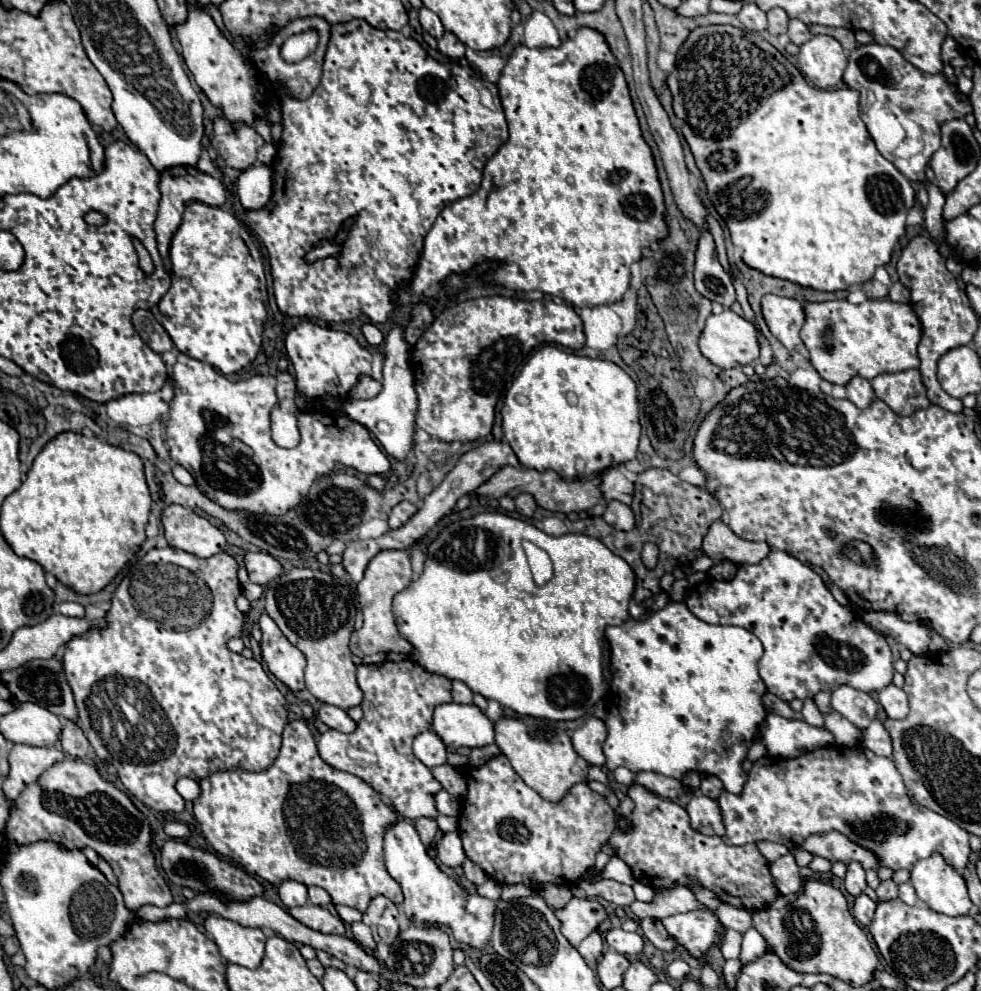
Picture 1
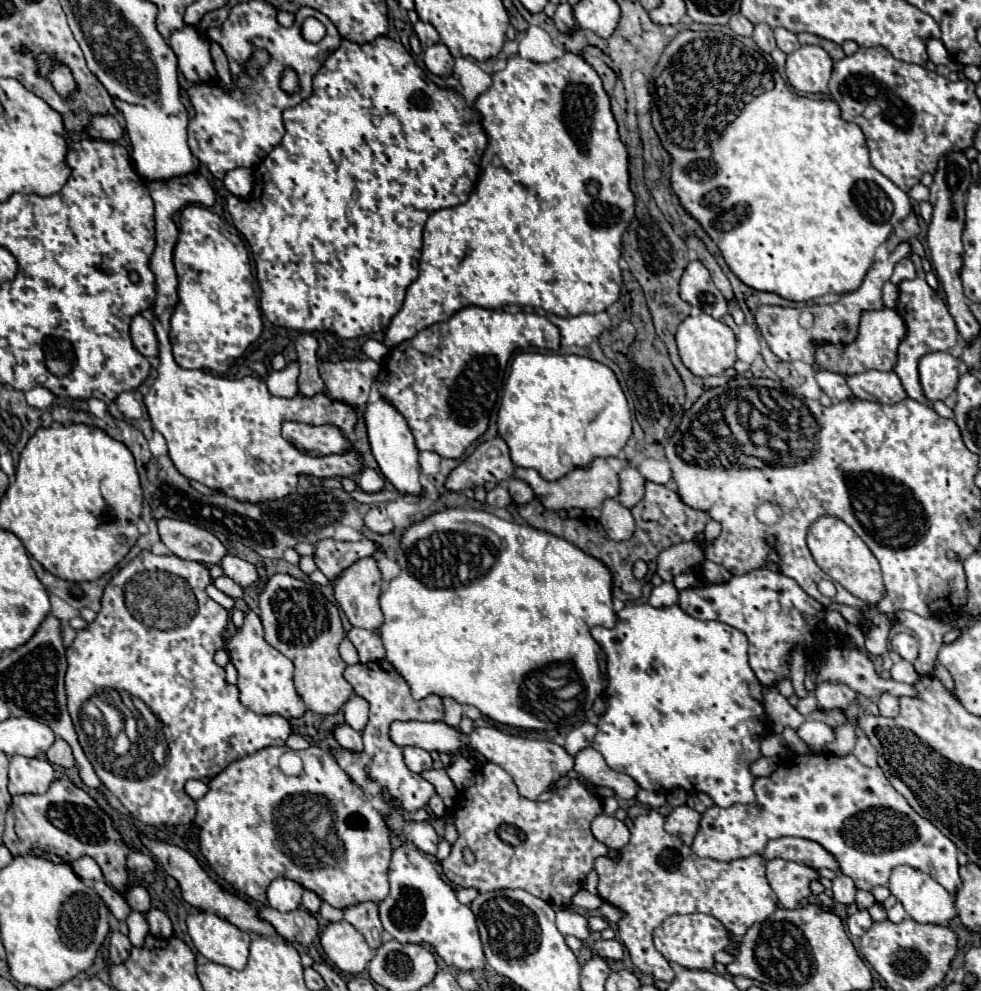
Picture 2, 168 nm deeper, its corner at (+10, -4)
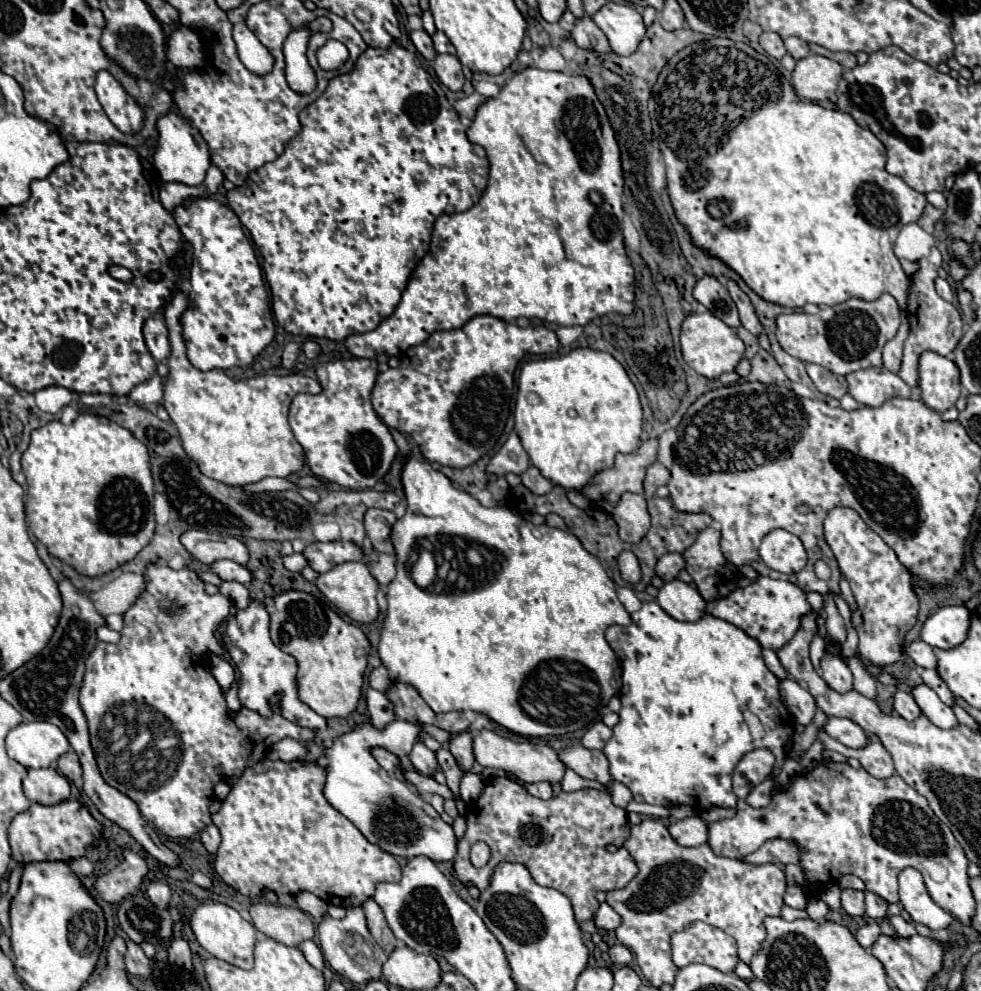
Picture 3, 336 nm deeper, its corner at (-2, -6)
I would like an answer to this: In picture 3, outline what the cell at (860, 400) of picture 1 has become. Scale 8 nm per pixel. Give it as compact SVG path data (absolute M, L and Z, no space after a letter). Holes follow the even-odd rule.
M806 364L806 372L808 376L812 378L814 386L826 394L826 396L832 396L832 398L842 398L844 394L848 394L848 384L846 384L846 378L844 376L838 376L838 374L832 374L830 370L824 370L822 366L816 366L816 364Z

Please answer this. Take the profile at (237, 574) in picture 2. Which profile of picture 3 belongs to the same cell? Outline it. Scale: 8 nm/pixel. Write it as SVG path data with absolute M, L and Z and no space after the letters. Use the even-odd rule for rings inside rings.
M220 560L220 562L212 562L210 570L220 578L220 580L236 580L240 584L246 584L252 580L252 574L248 572L248 568L232 562L232 560Z

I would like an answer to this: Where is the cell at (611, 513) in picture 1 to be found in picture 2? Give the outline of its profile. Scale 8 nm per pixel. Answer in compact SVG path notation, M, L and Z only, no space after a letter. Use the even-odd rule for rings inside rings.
M608 498L602 504L602 516L600 516L600 524L604 528L604 532L612 538L612 540L628 540L634 532L634 518L630 514L628 508L624 508L618 500Z

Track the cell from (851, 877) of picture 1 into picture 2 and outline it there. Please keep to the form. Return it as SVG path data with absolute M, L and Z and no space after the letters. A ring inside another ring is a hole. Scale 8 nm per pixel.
M838 874L834 878L832 892L834 892L834 900L838 900L840 904L852 904L854 896L856 896L856 886L852 884L852 880L848 876Z

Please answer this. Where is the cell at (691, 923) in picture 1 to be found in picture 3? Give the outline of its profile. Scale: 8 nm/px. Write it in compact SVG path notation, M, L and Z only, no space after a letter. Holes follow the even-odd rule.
M694 922L686 930L672 934L672 960L678 968L698 962L698 964L712 966L720 972L734 972L734 968L738 964L736 940L716 926L710 926L706 922Z

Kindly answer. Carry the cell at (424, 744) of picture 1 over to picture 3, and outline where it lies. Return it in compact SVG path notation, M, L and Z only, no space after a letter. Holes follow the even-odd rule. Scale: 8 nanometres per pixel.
M416 742L414 744L414 748L410 752L410 762L424 776L432 776L436 772L436 768L438 768L438 762L436 762L434 752L428 750L422 742Z

